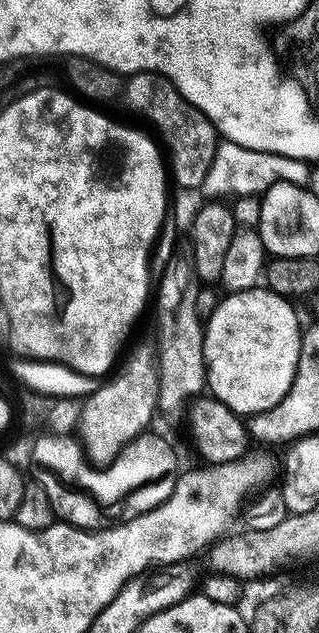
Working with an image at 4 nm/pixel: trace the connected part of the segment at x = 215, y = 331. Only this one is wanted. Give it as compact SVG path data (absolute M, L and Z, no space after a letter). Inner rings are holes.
M256 286L244 292L224 295L206 317L203 329L203 353L207 367L207 388L214 399L221 401L238 416L250 418L269 410L285 398L295 377L303 332L299 328L296 305L266 286Z

